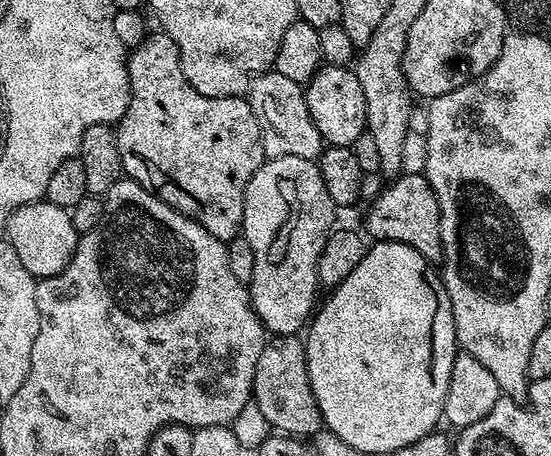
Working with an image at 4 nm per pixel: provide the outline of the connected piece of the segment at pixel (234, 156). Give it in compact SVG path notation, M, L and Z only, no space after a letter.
M163 32L149 33L128 55L128 75L132 85L132 99L126 108L126 112L120 117L115 127L116 139L118 140L118 156L122 156L122 168L124 174L146 188L150 193L157 194L166 204L170 204L178 212L182 212L187 218L193 218L206 232L210 232L222 243L229 243L241 233L244 225L244 197L246 188L250 184L250 176L266 161L264 157L264 145L260 135L260 125L252 111L252 105L243 97L239 98L211 98L202 96L191 84L184 79L182 64L180 63L180 49L170 36Z

